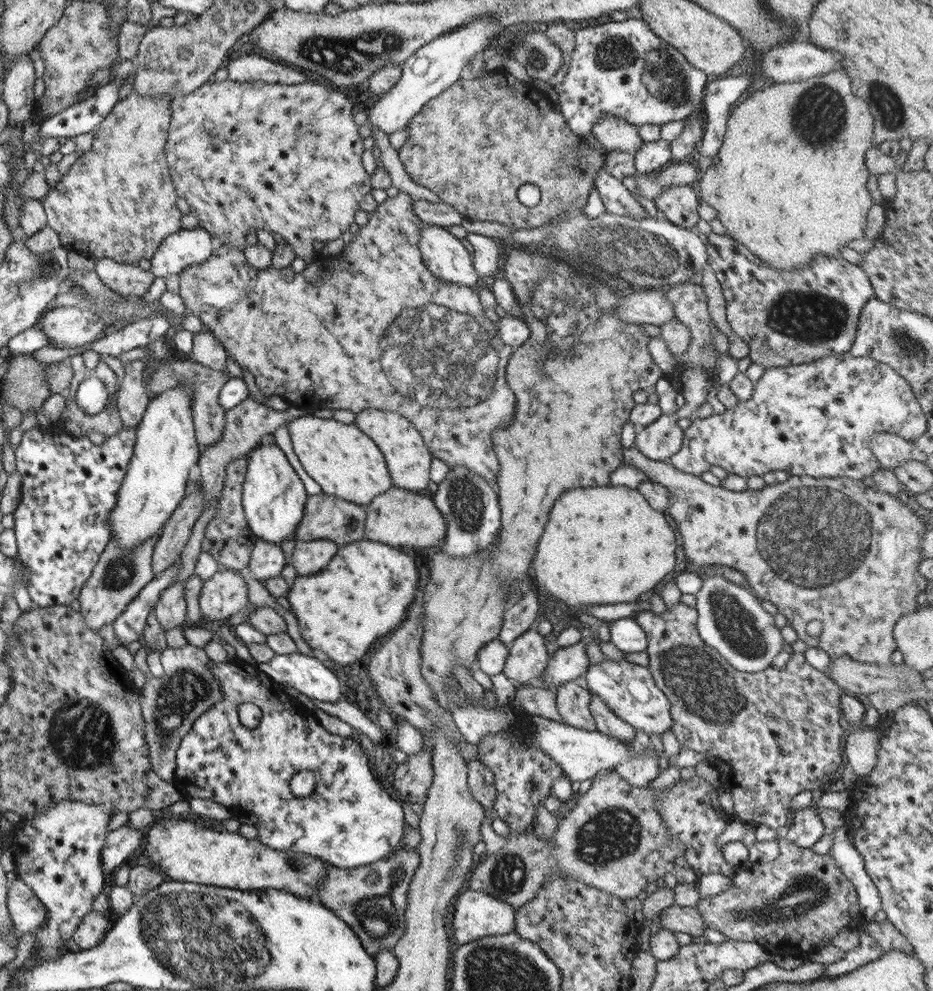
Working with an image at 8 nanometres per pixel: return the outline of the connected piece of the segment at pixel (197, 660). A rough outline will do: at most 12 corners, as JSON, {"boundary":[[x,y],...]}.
{"boundary":[[167,647],[138,690],[147,758],[171,781],[177,747],[222,692],[203,648]]}

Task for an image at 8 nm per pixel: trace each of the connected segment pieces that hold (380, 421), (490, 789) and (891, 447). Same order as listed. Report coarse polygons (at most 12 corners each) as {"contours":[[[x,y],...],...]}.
{"contours":[[[364,408],[354,425],[383,455],[392,487],[427,487],[432,456],[411,422]],[[477,759],[466,762],[471,796],[491,809],[495,798],[493,775]],[[887,432],[872,434],[869,450],[880,467],[911,460],[913,444]]]}

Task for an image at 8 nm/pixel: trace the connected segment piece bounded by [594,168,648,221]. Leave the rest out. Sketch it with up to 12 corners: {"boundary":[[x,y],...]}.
{"boundary":[[605,168],[597,171],[594,186],[611,215],[636,221],[648,216]]}

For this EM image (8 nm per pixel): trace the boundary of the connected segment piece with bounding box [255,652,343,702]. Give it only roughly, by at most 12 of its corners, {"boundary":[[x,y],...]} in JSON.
{"boundary":[[299,652],[274,654],[255,668],[309,699],[335,702],[334,672]]}

